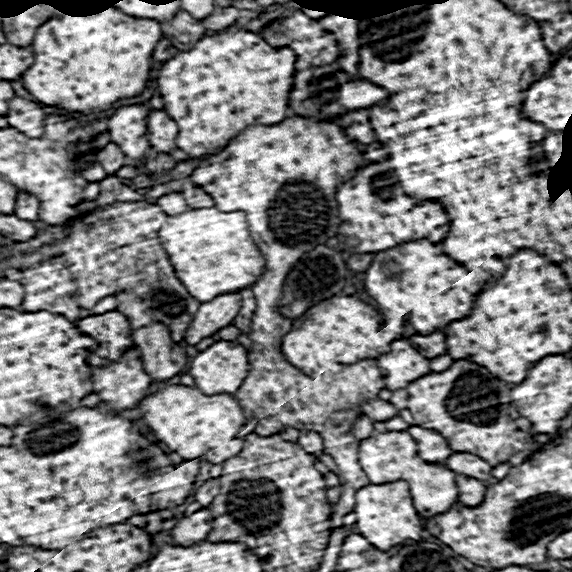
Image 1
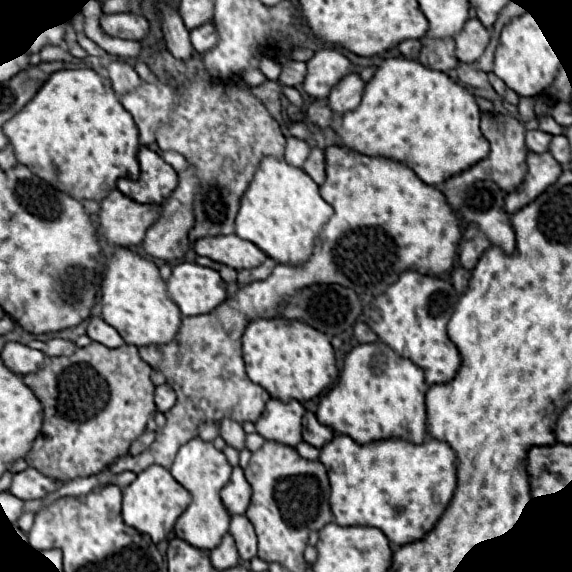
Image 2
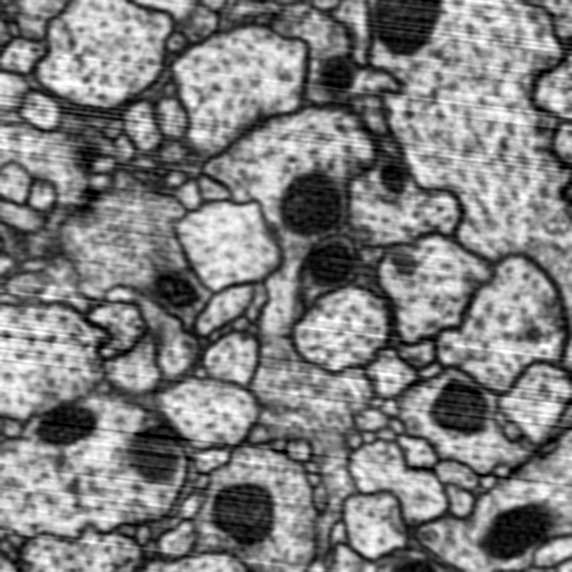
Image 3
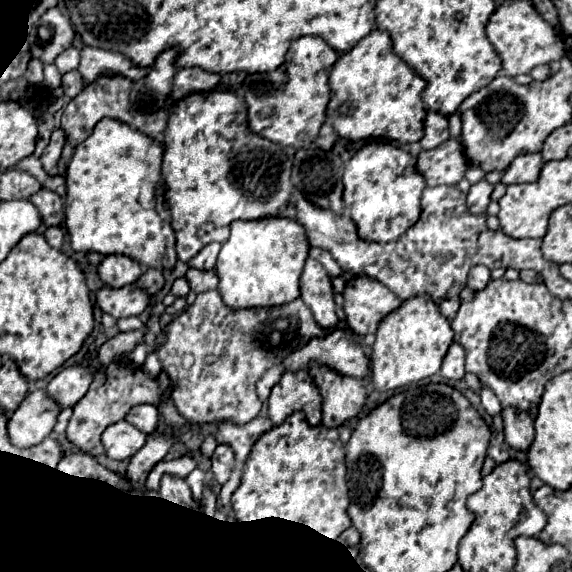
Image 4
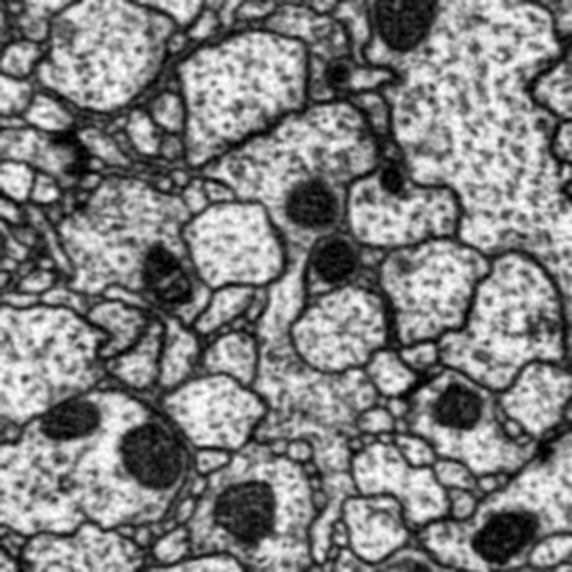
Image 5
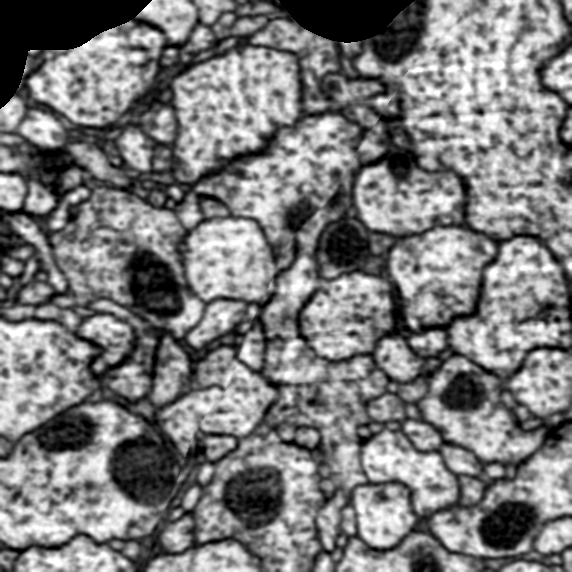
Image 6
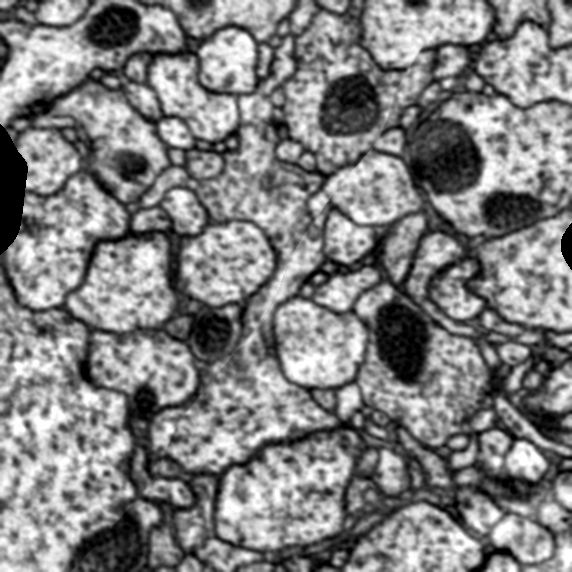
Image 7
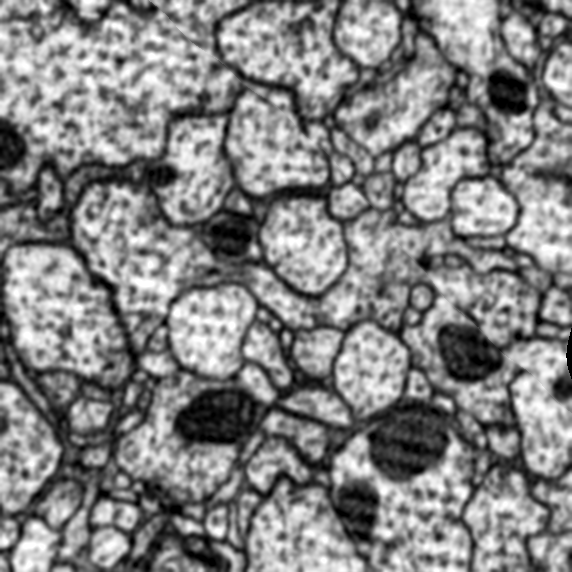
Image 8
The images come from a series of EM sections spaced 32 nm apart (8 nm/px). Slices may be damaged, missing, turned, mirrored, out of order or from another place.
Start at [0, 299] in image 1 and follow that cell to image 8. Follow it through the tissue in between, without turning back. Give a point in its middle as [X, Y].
[217, 524]

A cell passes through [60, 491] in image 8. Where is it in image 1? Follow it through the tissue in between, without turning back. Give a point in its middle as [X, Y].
[28, 118]

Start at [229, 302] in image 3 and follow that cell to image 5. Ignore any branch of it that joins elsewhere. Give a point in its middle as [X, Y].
[227, 304]

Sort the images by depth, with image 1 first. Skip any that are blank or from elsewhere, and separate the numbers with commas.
1, 2, 3, 4, 5, 6, 7, 8

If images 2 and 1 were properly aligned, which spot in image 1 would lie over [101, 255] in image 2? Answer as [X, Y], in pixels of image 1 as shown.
[135, 421]

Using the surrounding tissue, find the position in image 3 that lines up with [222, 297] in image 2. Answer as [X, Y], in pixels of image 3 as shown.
[255, 343]

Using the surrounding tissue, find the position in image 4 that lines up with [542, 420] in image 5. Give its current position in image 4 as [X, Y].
[542, 41]

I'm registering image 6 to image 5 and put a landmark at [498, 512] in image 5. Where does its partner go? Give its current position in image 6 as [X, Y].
[506, 498]

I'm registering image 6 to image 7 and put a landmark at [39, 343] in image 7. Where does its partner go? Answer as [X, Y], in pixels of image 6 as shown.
[513, 201]

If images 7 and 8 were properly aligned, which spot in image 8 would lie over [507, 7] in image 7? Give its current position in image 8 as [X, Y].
[562, 490]

